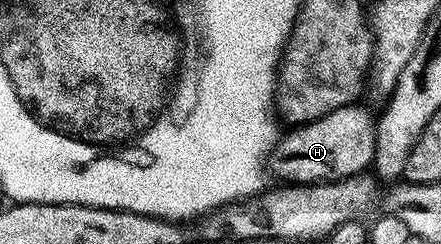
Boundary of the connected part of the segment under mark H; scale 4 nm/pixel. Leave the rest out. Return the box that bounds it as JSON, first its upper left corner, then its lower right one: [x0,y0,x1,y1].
[268,103,378,185]

